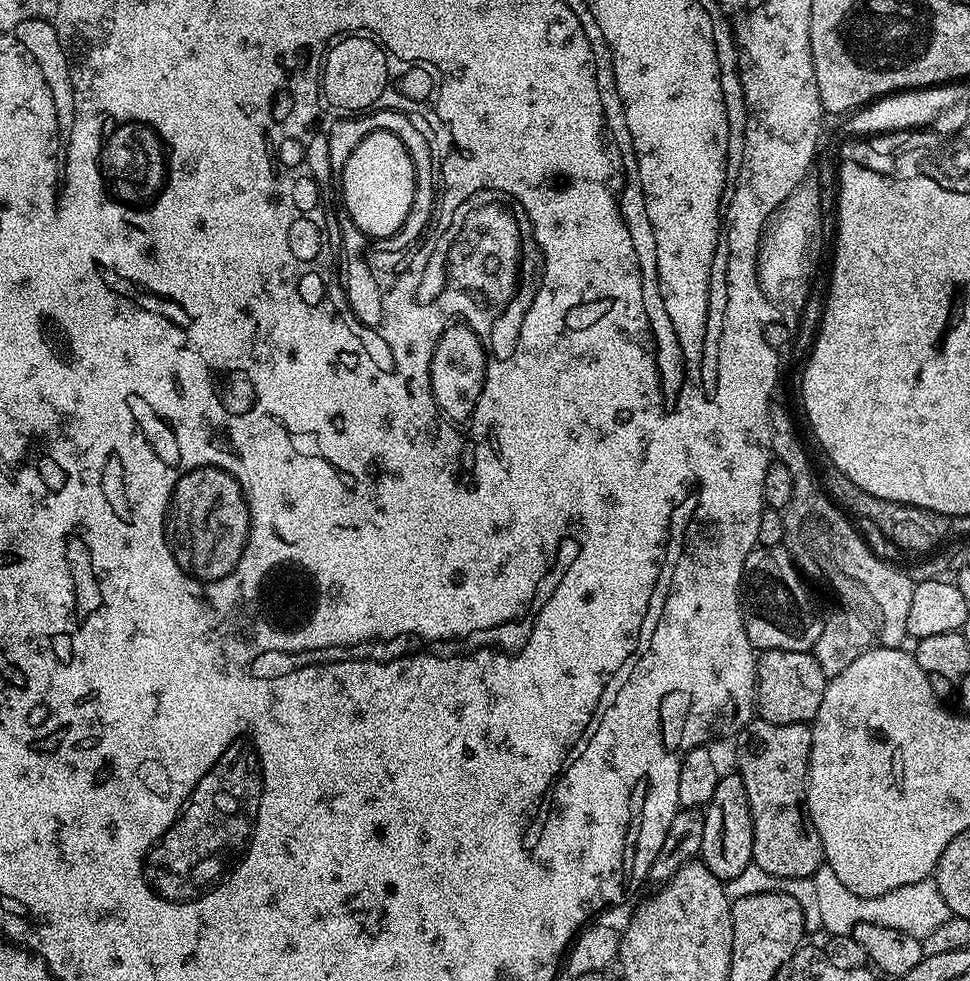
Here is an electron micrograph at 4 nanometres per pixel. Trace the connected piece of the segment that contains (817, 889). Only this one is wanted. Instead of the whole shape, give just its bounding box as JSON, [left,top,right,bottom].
[811,866,949,938]

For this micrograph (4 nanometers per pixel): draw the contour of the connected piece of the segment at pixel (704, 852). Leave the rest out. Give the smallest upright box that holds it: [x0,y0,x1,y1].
[699,771,754,881]

